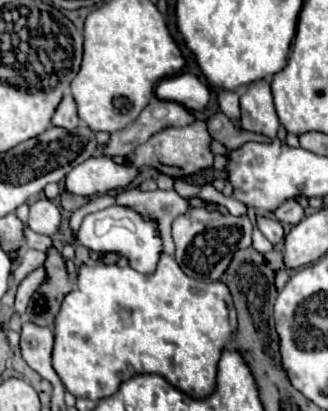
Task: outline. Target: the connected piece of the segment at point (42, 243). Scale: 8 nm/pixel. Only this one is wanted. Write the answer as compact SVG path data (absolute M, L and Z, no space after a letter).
M26 228L24 230L24 240L26 245L30 246L30 248L34 248L34 250L46 250L46 248L50 248L52 246L52 240L48 236L40 236L40 234L36 234L36 232L32 232L30 228Z

